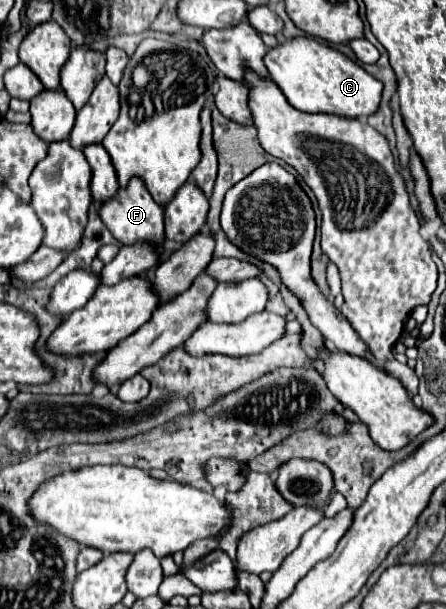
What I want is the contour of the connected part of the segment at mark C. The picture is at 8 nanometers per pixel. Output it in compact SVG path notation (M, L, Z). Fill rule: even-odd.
M296 36L290 40L278 42L278 46L270 48L266 54L266 68L270 70L270 78L278 84L278 88L284 92L286 100L302 112L326 112L326 114L338 114L346 118L360 118L370 116L378 110L380 94L382 94L382 82L378 82L374 76L370 76L360 64L352 62L348 56L338 52L336 48L330 48L328 44L318 42L316 38L308 36Z

